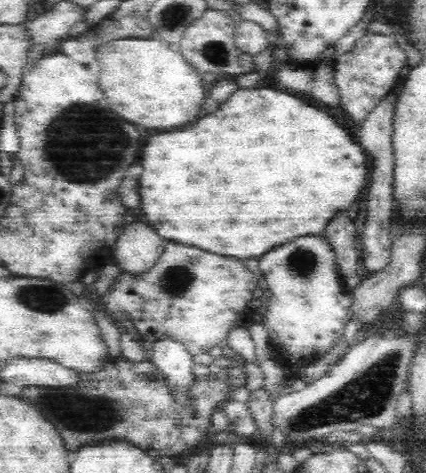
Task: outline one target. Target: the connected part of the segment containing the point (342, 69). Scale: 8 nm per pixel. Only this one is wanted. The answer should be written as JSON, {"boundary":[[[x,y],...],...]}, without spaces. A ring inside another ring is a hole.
{"boundary":[[[367,33],[357,39],[353,49],[339,55],[333,62],[331,80],[336,88],[338,106],[353,120],[358,132],[379,99],[399,82],[399,72],[406,59],[405,52],[389,35]],[[360,127],[360,128],[359,128]]]}

